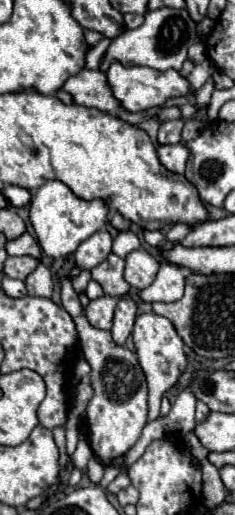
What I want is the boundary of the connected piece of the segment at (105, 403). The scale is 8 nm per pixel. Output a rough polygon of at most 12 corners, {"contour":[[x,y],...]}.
{"contour":[[71,280],[71,314],[93,398],[89,444],[103,464],[123,456],[147,422],[137,356],[93,328]]}

